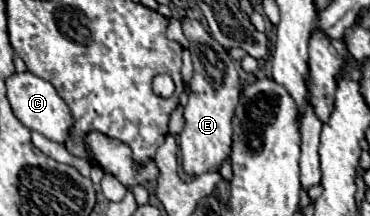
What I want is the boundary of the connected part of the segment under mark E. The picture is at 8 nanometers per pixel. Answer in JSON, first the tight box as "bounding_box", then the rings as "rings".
{"bounding_box":[178,16,240,176],"rings":[[[182,16],[180,24],[190,42],[188,50],[192,52],[194,76],[190,80],[190,98],[184,106],[184,130],[178,134],[178,144],[182,150],[184,170],[200,176],[204,172],[218,170],[224,158],[230,154],[232,118],[240,100],[240,78],[228,52],[210,36],[202,22]]]}

